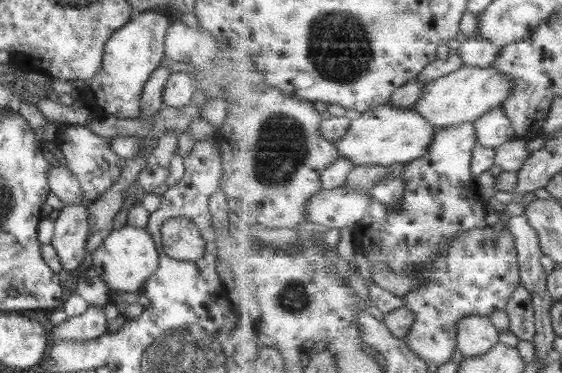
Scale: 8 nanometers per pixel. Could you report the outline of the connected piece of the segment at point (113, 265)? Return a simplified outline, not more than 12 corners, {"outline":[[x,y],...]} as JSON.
{"outline":[[145,228],[110,229],[91,262],[109,291],[140,292],[158,257]]}

